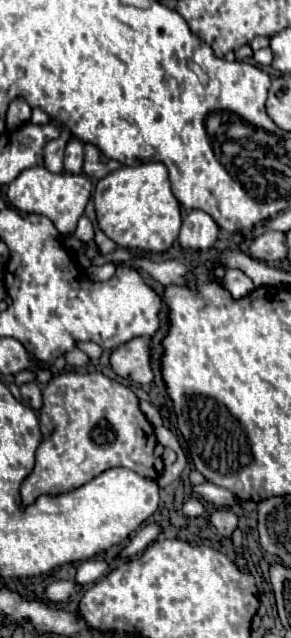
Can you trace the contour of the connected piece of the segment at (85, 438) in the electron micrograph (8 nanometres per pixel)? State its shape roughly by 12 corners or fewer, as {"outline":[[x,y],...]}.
{"outline":[[104,375],[50,379],[22,505],[110,467],[160,479],[136,393]]}

